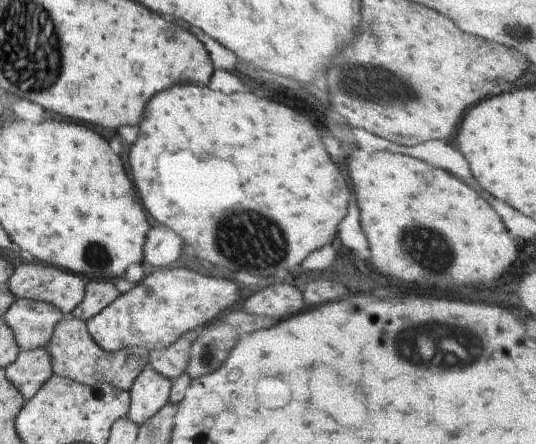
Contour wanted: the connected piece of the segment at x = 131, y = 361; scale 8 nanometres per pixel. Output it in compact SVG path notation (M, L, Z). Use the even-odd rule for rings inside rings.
M73 316L65 317L56 324L46 349L53 361L53 374L81 384L91 385L94 381L114 384L115 388L124 391L131 390L135 378L150 359L150 351L141 347L127 346L115 352L103 350L88 333L86 321Z

